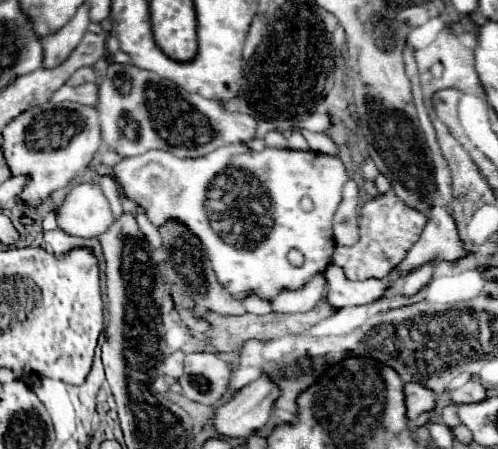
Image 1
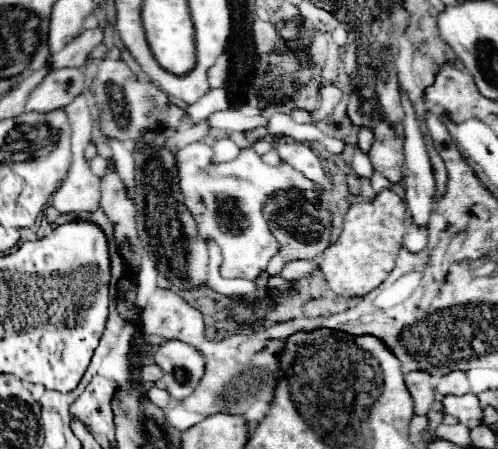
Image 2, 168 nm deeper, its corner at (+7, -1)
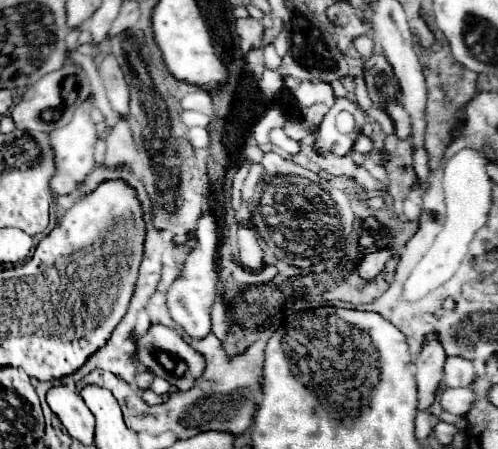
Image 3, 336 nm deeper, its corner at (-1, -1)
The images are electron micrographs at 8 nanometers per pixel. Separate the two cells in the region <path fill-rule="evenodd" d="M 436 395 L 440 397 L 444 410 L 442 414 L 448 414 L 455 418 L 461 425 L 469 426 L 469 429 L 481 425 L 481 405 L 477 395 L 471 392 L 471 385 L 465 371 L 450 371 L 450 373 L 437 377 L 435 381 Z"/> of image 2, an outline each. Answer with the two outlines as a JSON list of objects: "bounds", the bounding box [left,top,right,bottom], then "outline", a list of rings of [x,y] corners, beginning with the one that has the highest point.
[{"bounds":[435,371,471,397],"outline":[[[450,371],[450,373],[437,377],[435,390],[438,397],[445,395],[465,395],[471,393],[471,385],[465,371]]]},{"bounds":[440,393,481,429],"outline":[[[467,393],[465,395],[445,395],[440,397],[444,410],[442,414],[448,414],[455,418],[461,425],[469,426],[469,429],[481,425],[481,405],[477,395]]]}]

